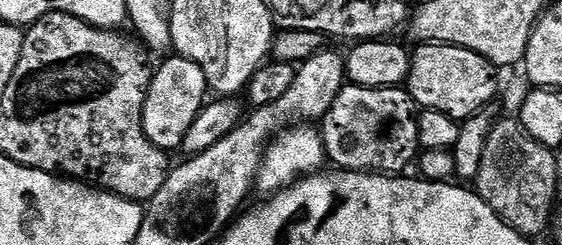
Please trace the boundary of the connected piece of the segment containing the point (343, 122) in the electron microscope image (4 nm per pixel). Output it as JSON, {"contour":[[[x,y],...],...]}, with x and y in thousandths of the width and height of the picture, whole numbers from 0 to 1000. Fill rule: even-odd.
{"contour":[[[619,343],[594,400],[594,424],[573,494],[577,616],[582,649],[591,653],[600,690],[623,702],[665,702],[671,710],[712,710],[719,686],[735,682],[749,616],[744,563],[744,433],[733,392],[717,355],[710,359],[646,359],[635,343]]]}

